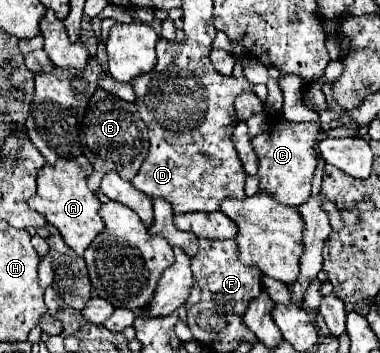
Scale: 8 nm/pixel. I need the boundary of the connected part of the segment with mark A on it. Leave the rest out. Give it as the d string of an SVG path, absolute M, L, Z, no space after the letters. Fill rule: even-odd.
M85 156L73 160L59 160L59 164L45 164L37 174L37 194L31 198L29 206L41 212L49 226L57 228L63 240L81 256L93 238L103 230L105 222L99 216L99 198L87 188L87 176L93 172L91 162Z

